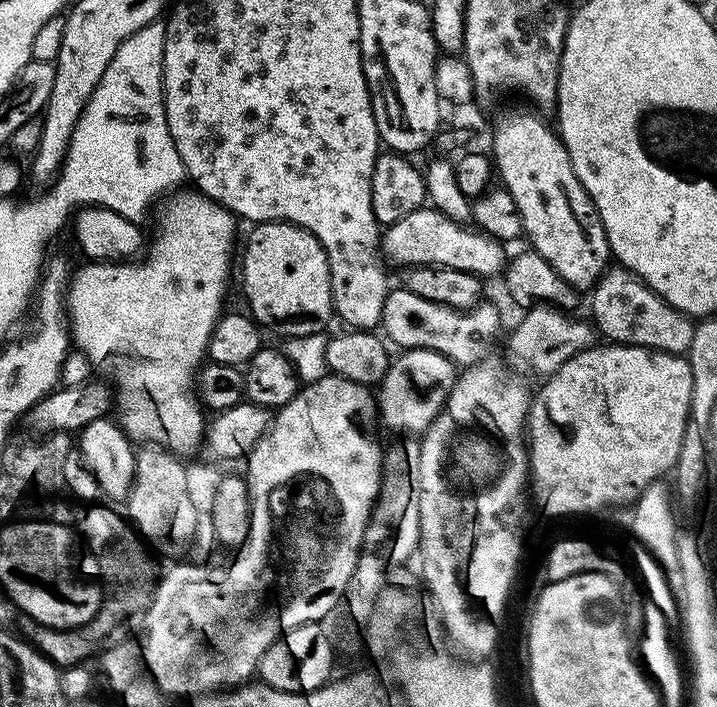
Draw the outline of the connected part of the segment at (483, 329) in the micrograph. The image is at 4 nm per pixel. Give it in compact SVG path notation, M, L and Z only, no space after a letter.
M403 286L393 287L388 293L386 302L382 306L382 318L379 327L383 335L393 344L397 344L397 349L407 350L410 348L425 348L441 352L446 358L450 358L457 366L467 366L477 364L485 356L493 351L492 343L496 340L496 335L500 332L500 312L492 304L481 302L475 308L468 309L467 312L457 312L454 308L447 308L438 302L430 302L426 298L418 298L418 294L411 292L409 288Z

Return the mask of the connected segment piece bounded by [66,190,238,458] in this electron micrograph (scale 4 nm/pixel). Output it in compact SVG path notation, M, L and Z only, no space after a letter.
M199 190L192 192L177 191L169 195L165 201L166 206L158 220L156 237L147 245L148 257L141 264L136 262L84 262L80 269L73 271L70 283L66 289L66 316L70 321L70 340L79 351L86 354L93 369L105 372L112 376L111 383L114 385L114 416L121 428L133 442L147 442L159 444L167 448L176 456L188 458L188 455L196 447L203 445L206 440L206 412L198 399L198 392L194 385L198 380L198 369L205 363L208 354L208 343L214 334L216 324L225 311L224 295L228 292L228 275L233 275L234 260L232 264L232 247L236 244L236 224L238 220L233 213L228 212L221 204L216 204L209 196L205 196Z

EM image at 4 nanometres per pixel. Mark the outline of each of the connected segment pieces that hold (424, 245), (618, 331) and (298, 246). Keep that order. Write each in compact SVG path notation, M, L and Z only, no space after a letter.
M431 206L414 210L414 214L406 214L402 222L387 225L382 232L382 252L389 261L392 259L394 263L404 264L403 266L457 268L481 278L499 277L503 273L510 259L509 253L504 253L504 248L501 241L485 236L483 232L471 227L455 224L446 218L446 214Z
M609 266L600 275L600 281L591 289L592 318L595 331L605 341L613 344L629 344L635 348L650 348L654 352L687 354L690 342L694 342L696 324L693 317L674 310L650 286L646 286L629 270Z
M271 220L269 224L257 224L251 229L253 232L249 234L248 241L244 244L244 261L239 261L238 276L240 272L240 280L244 283L244 296L248 299L246 305L247 311L253 320L260 325L261 329L277 332L280 338L299 338L301 336L309 336L310 334L318 334L327 329L327 324L334 320L334 309L332 306L332 291L330 290L330 266L328 265L328 255L326 250L322 250L322 246L318 242L318 238L314 238L314 234L310 234L305 228L299 228L296 224L286 224L283 220Z

